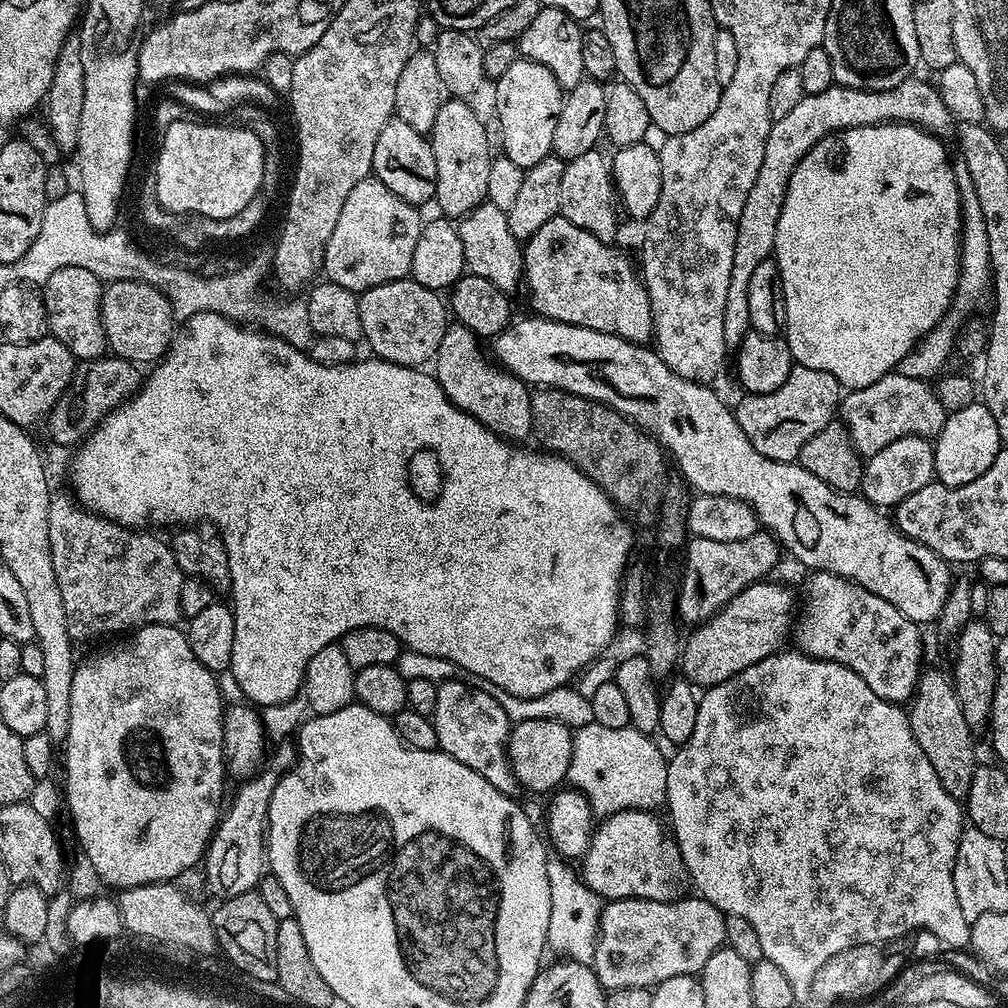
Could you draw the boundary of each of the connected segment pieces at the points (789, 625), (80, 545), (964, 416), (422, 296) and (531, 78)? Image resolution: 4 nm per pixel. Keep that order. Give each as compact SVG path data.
M757 582L743 588L722 610L689 631L692 633L683 641L678 663L683 679L689 684L700 690L713 688L785 647L784 639L787 636L789 639L794 628L798 596L784 584L768 583Z
M57 491L53 495L48 507L48 517L50 518L50 558L54 558L54 574L58 574L58 590L62 590L62 606L66 606L66 630L72 641L96 640L99 636L112 636L115 632L128 634L147 624L176 624L181 619L178 598L182 594L182 582L186 577L184 571L178 566L178 562L174 562L171 547L165 541L163 544L158 537L151 536L148 533L151 531L125 528L123 524L116 524L96 512L89 512L75 495L65 492Z
M982 402L962 406L962 410L948 413L942 430L934 438L935 479L948 488L966 486L966 482L974 482L974 478L982 478L990 470L1001 450L998 426L987 406Z
M411 278L386 282L382 286L367 288L359 293L360 321L362 322L362 336L372 347L373 357L389 360L395 364L401 364L404 368L424 366L424 363L435 357L438 346L442 342L442 334L449 327L450 316L446 311L445 301L439 291L422 286Z
M517 58L502 75L495 77L496 120L500 123L502 155L510 158L514 166L527 169L542 158L553 155L554 126L562 103L562 89L544 66L533 60Z

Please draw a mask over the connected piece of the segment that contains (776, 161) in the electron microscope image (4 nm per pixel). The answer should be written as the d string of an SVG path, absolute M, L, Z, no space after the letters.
M909 78L898 82L890 90L854 90L844 88L842 85L833 83L832 87L822 90L822 94L810 94L798 102L783 117L772 121L772 129L766 138L766 151L762 153L762 166L758 170L758 179L754 187L750 189L745 204L742 206L742 218L738 218L738 238L734 238L734 264L730 266L730 286L726 290L726 308L722 310L722 338L729 346L739 346L750 331L750 305L746 294L750 294L750 277L755 268L761 262L766 262L773 255L774 234L778 234L778 214L782 214L782 202L786 198L786 186L802 158L818 146L818 142L825 140L827 136L837 132L845 132L851 128L862 126L874 126L875 124L915 124L923 128L925 132L941 138L947 137L947 132L954 127L954 121L950 110L946 110L946 102L942 102L939 87L927 84L924 80Z

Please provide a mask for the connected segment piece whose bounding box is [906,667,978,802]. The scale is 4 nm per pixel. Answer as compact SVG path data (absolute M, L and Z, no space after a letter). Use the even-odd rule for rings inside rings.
M925 667L906 711L910 730L914 730L914 738L918 746L922 746L922 754L926 754L930 766L934 766L934 774L938 774L942 790L946 790L946 794L955 800L967 801L970 782L974 779L974 770L978 766L976 744L972 741L974 730L966 722L966 714L962 714L962 706L949 675L945 671L942 673L936 668Z

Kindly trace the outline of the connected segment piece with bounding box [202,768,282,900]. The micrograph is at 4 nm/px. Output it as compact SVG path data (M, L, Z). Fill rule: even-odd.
M261 769L241 781L233 798L231 795L229 804L208 843L202 862L206 886L214 899L228 899L253 891L259 885L261 877L265 875L269 804L281 775L280 770Z

